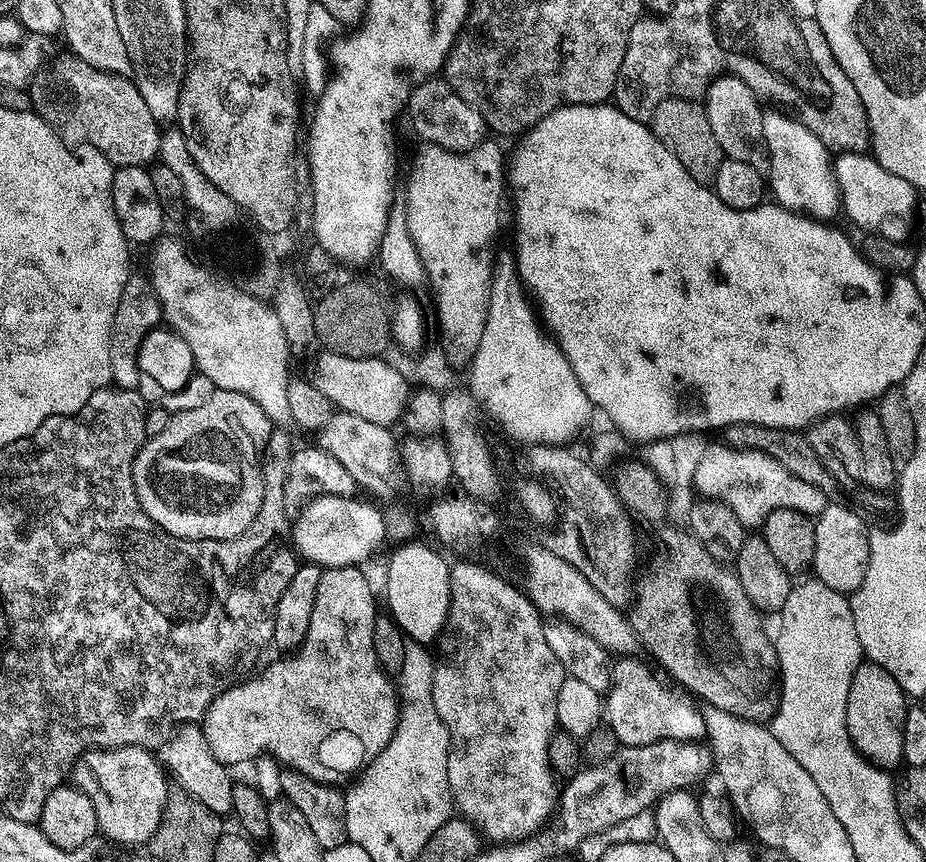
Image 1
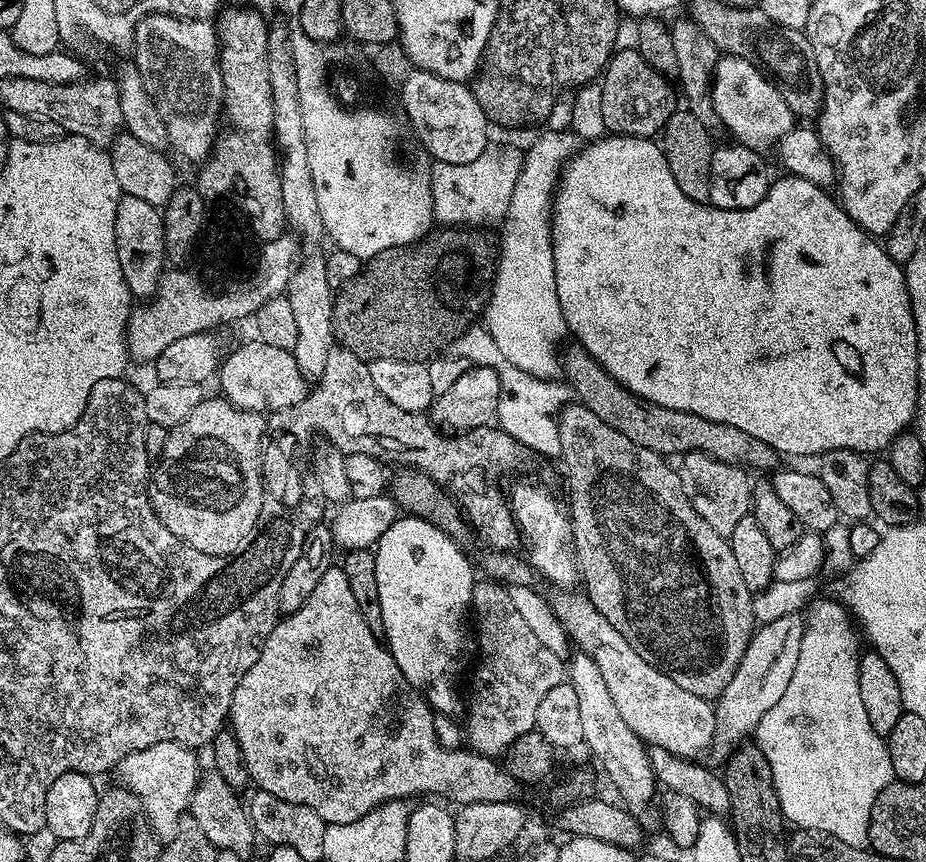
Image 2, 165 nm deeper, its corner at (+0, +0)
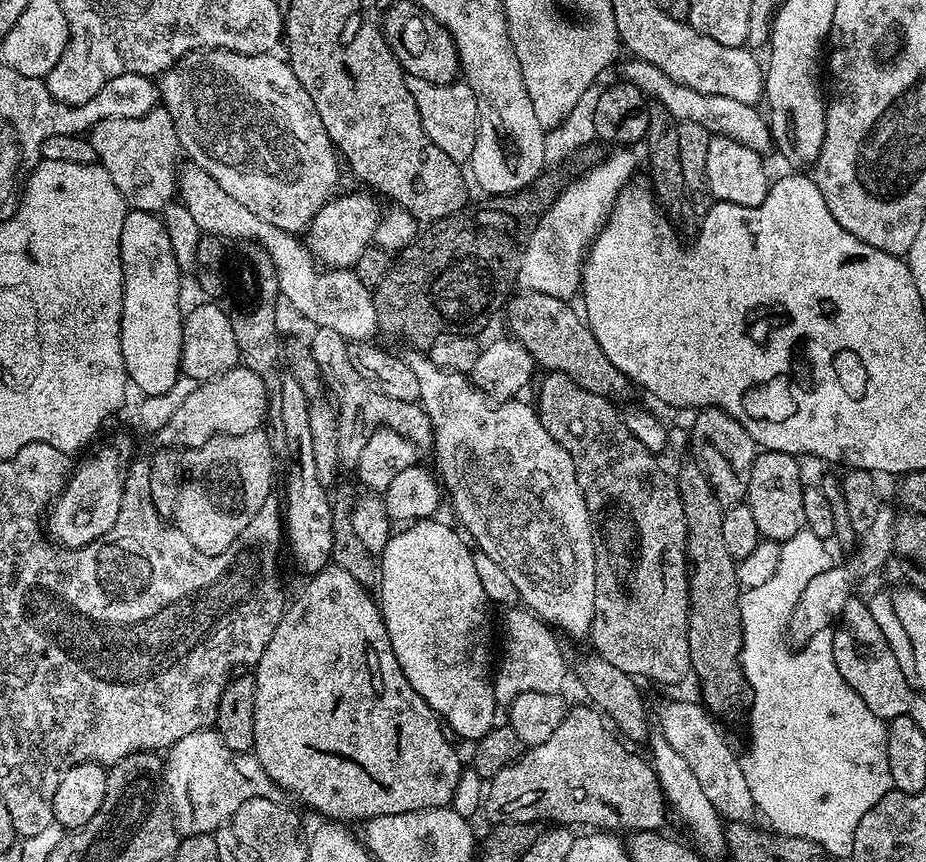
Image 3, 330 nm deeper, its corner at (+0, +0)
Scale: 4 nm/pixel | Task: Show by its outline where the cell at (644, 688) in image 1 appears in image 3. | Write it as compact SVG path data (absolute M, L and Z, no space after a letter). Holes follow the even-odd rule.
M688 700L670 701L660 712L658 730L670 742L670 746L674 746L674 750L678 750L682 758L686 758L690 770L694 770L698 777L706 798L710 798L725 821L751 821L752 812L754 816L754 794L750 786L746 786L743 763L738 756L736 760L731 746L716 729L717 721L699 703L696 704L691 704Z

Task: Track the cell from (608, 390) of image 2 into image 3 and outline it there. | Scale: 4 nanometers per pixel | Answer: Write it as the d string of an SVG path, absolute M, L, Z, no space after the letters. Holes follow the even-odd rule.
M520 290L507 301L508 328L511 335L530 353L537 365L544 367L545 373L561 372L566 374L582 390L598 394L613 402L621 402L631 394L633 385L602 354L602 346L594 338L579 311L576 312L564 300L551 296L548 292ZM517 295L517 296L516 296ZM516 296L516 297L515 297Z

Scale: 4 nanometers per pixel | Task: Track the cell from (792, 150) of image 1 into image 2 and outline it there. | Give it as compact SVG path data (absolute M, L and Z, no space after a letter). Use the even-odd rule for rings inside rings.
M721 55L711 73L711 97L721 123L736 135L735 139L745 148L764 150L767 144L775 145L792 131L794 117L790 106L778 94L771 80L737 56Z

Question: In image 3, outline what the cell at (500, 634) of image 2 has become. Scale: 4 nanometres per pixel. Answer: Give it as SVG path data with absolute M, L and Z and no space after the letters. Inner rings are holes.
M512 606L505 612L504 641L498 644L498 663L492 678L497 705L507 706L518 694L527 692L560 692L564 684L564 652L556 641L557 633L523 606Z

